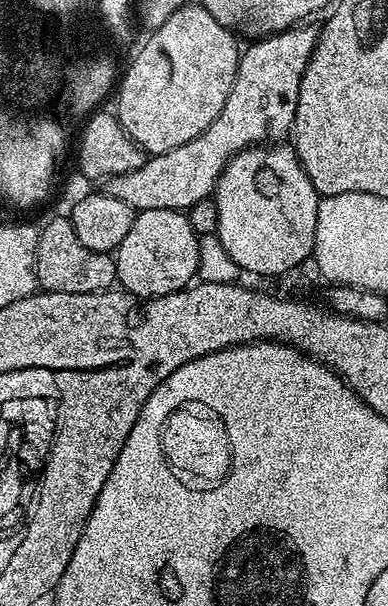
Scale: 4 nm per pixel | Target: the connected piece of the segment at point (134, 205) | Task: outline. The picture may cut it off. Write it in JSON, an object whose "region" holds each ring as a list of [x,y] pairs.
{"region":[[[299,25],[290,27],[287,31],[277,31],[274,35],[267,35],[259,38],[250,48],[243,50],[238,56],[238,68],[232,89],[228,93],[228,101],[224,101],[224,109],[192,141],[184,145],[176,145],[176,149],[168,149],[168,153],[163,155],[152,155],[147,158],[140,169],[132,173],[120,173],[105,180],[105,194],[117,197],[124,201],[134,212],[139,213],[144,210],[172,209],[173,211],[185,212],[196,201],[204,201],[211,198],[214,193],[214,186],[218,184],[218,178],[222,175],[222,170],[228,165],[228,161],[239,151],[245,151],[247,147],[265,144],[267,141],[282,141],[291,134],[296,117],[296,105],[300,97],[300,81],[304,69],[314,52],[314,46],[318,44],[320,34],[317,26]]]}

